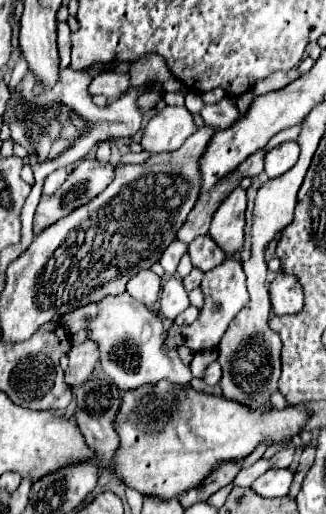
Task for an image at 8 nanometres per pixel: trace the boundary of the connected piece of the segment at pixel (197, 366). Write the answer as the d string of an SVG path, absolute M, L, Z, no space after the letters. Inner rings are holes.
M217 349L203 350L197 352L190 364L192 374L197 378L204 376L206 368L218 358Z

